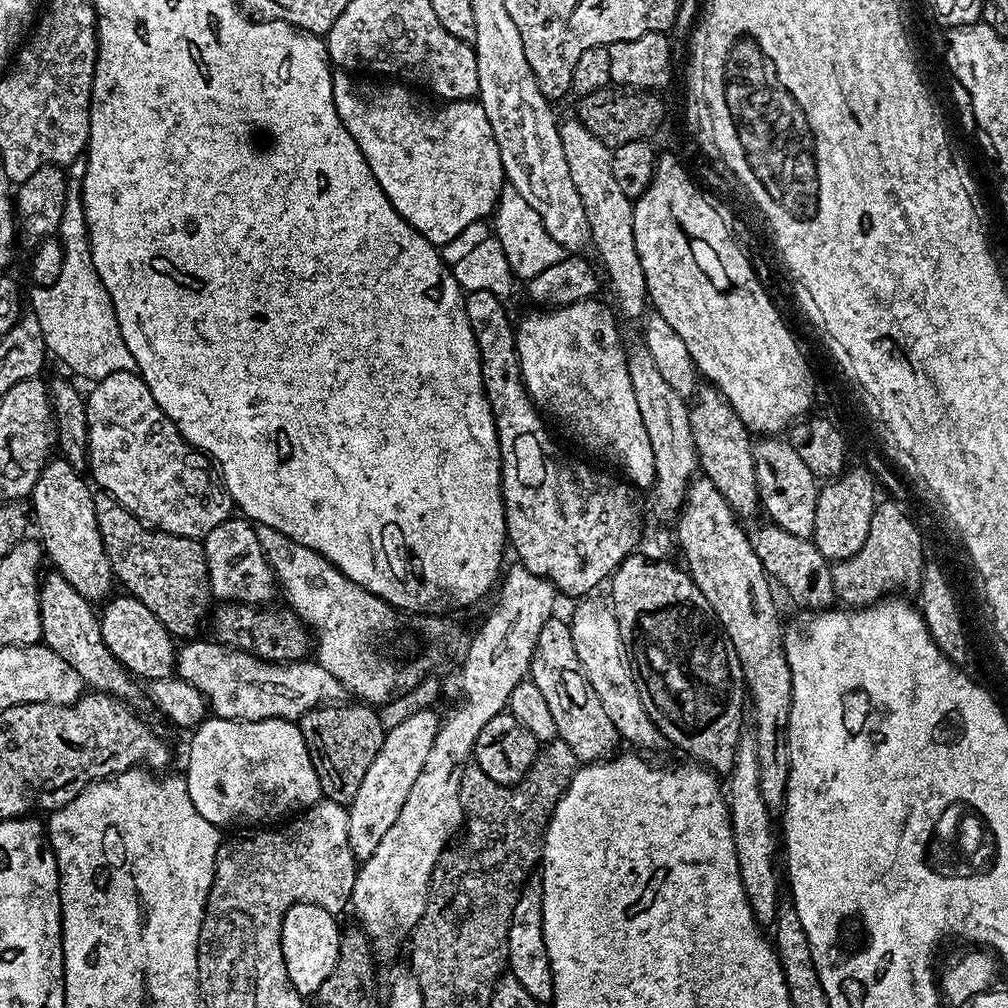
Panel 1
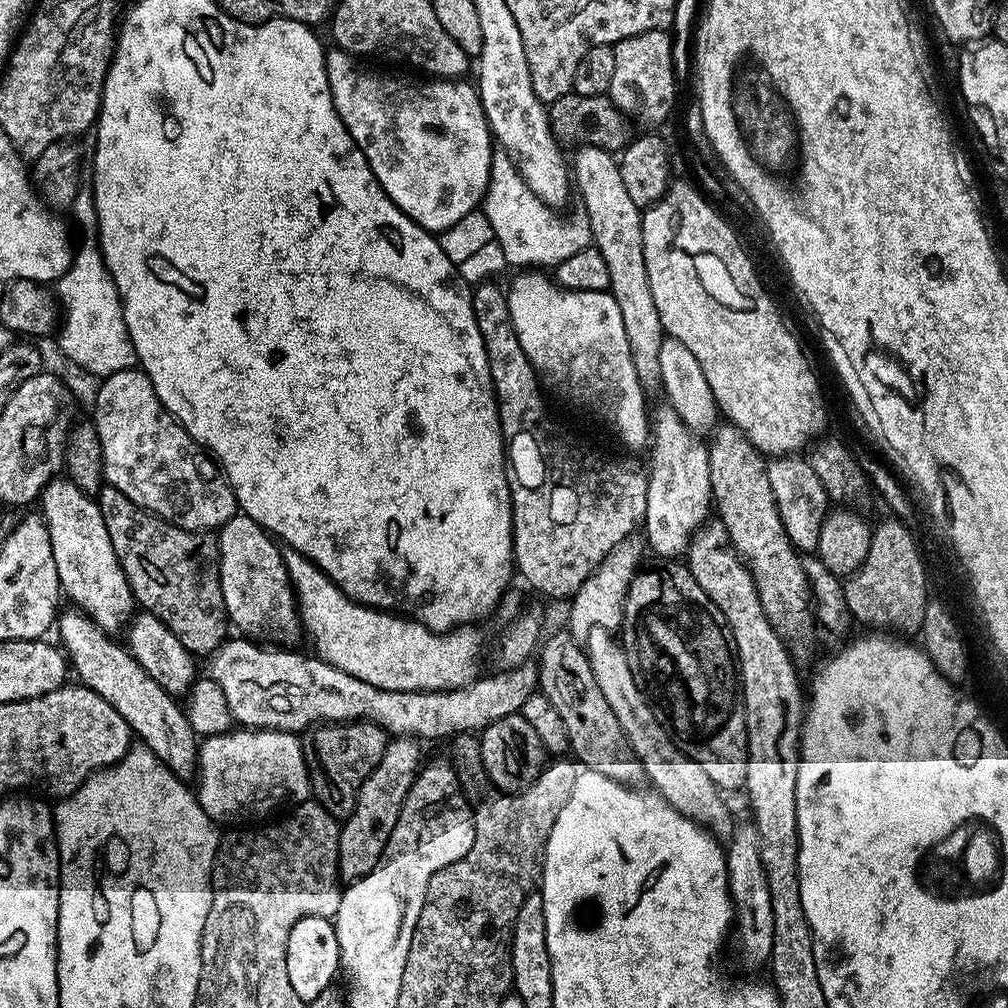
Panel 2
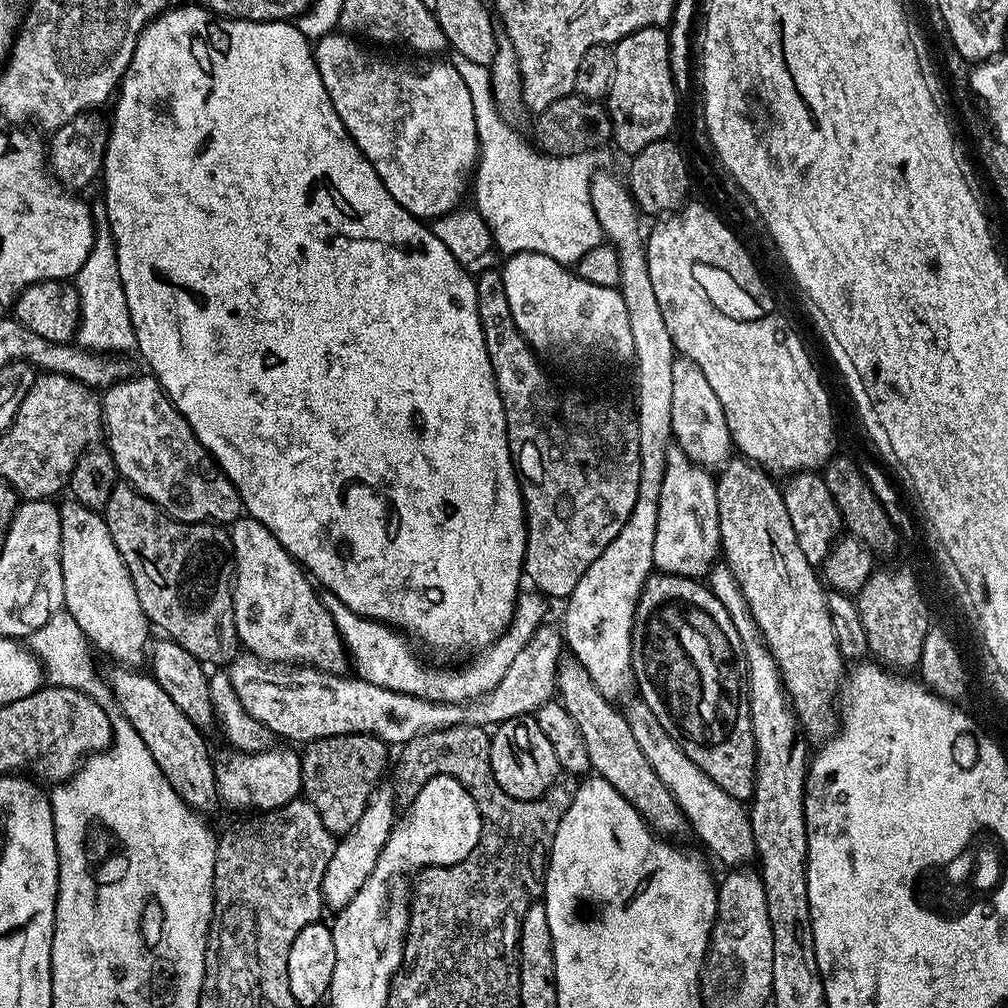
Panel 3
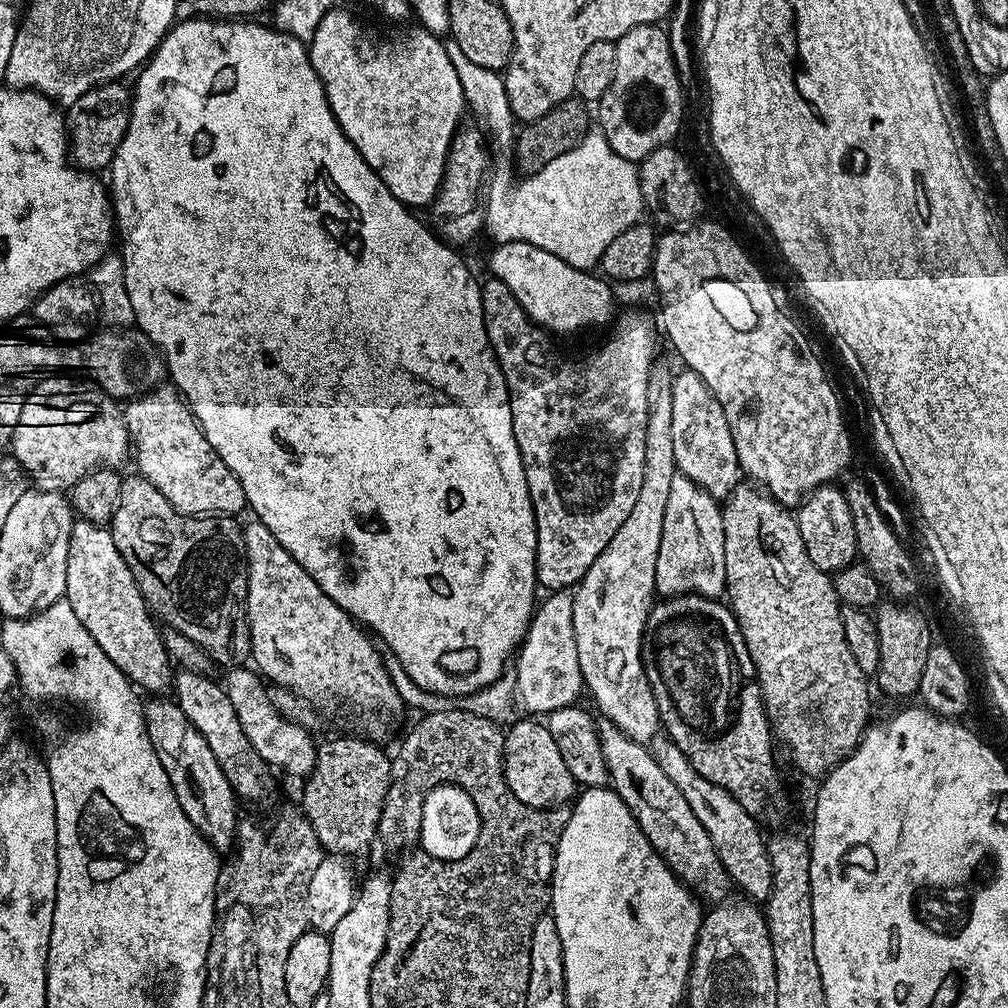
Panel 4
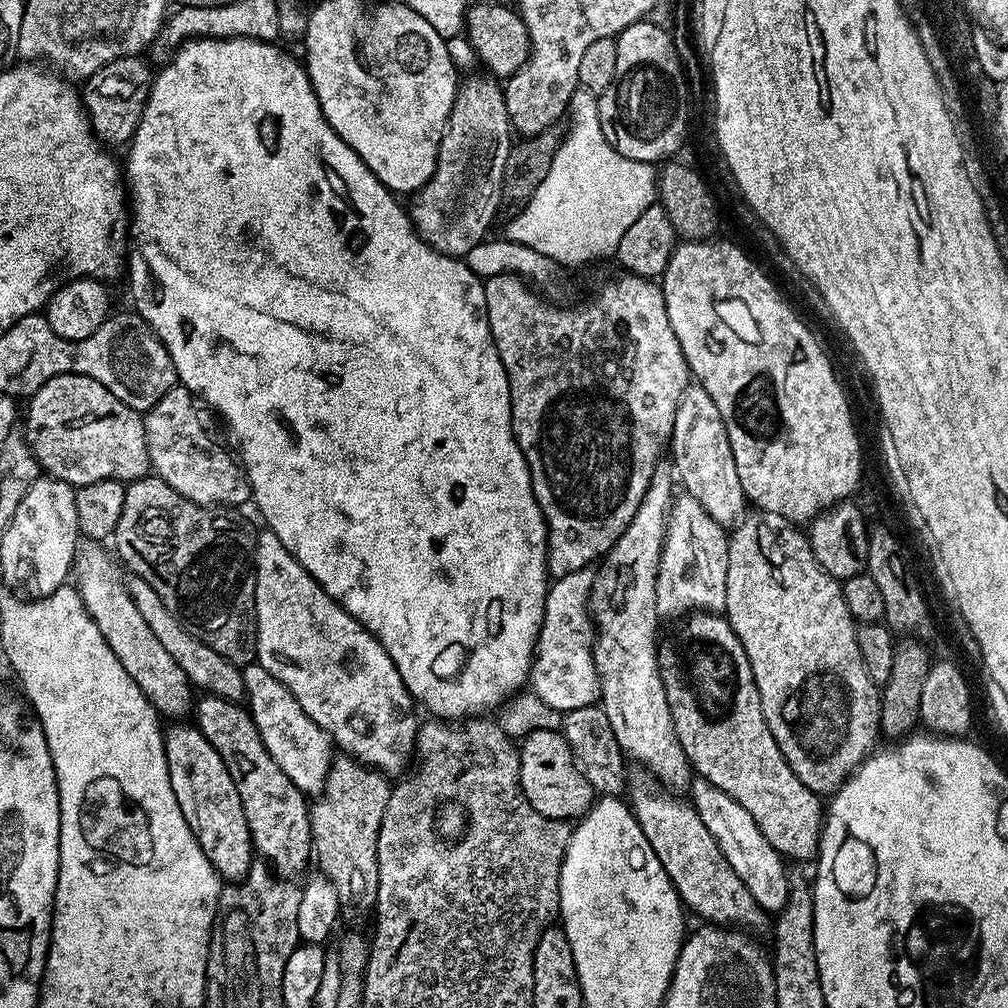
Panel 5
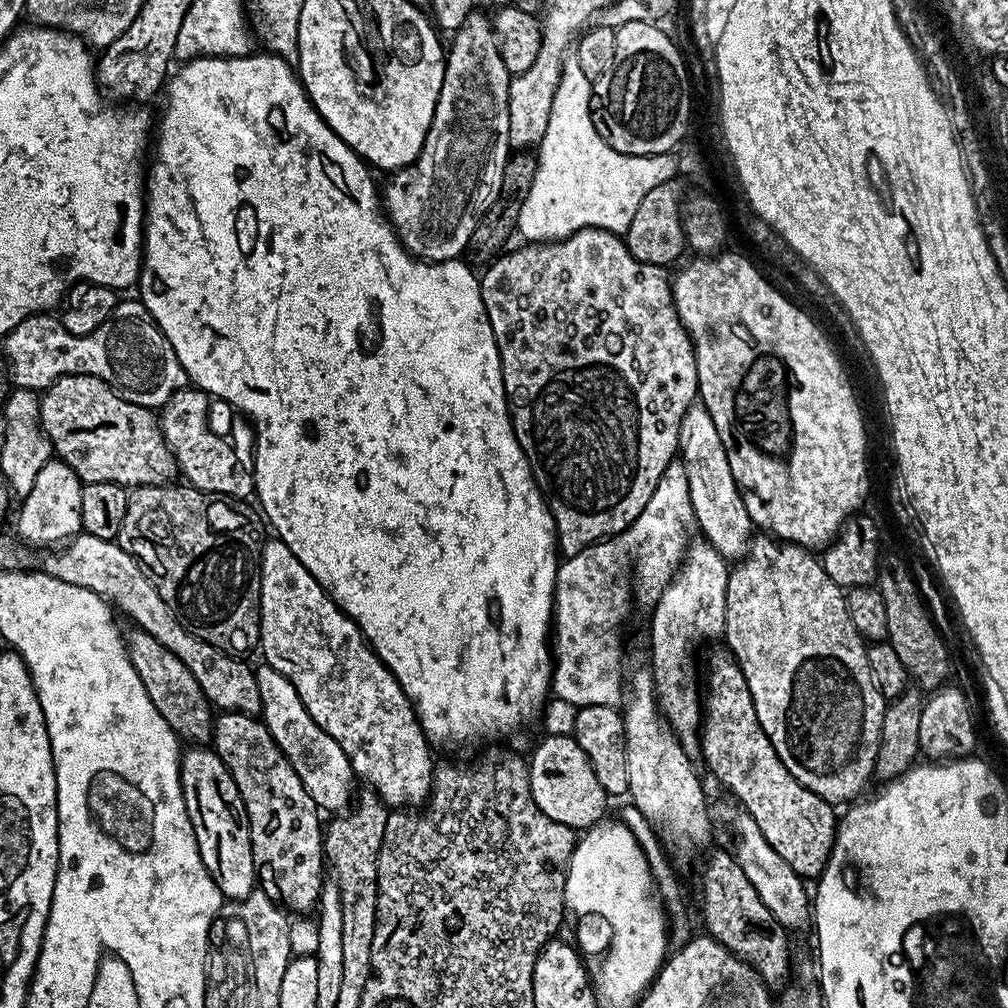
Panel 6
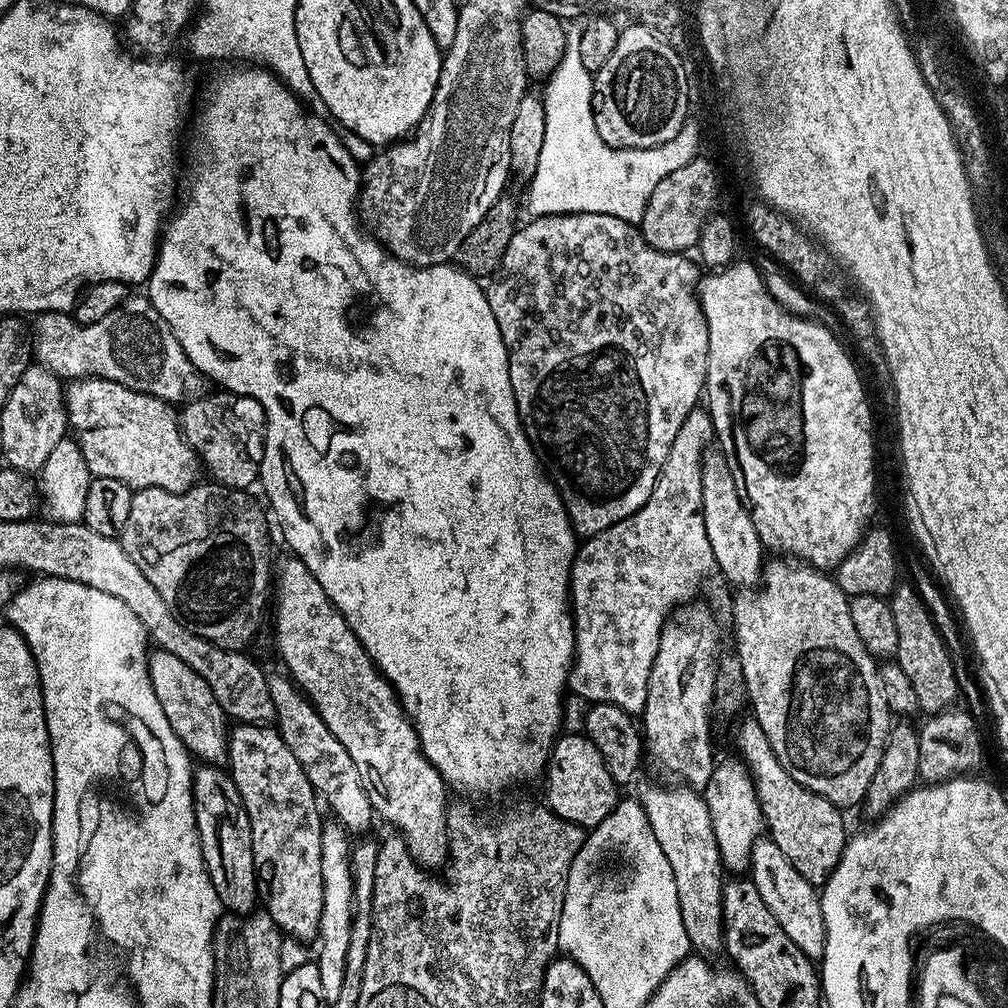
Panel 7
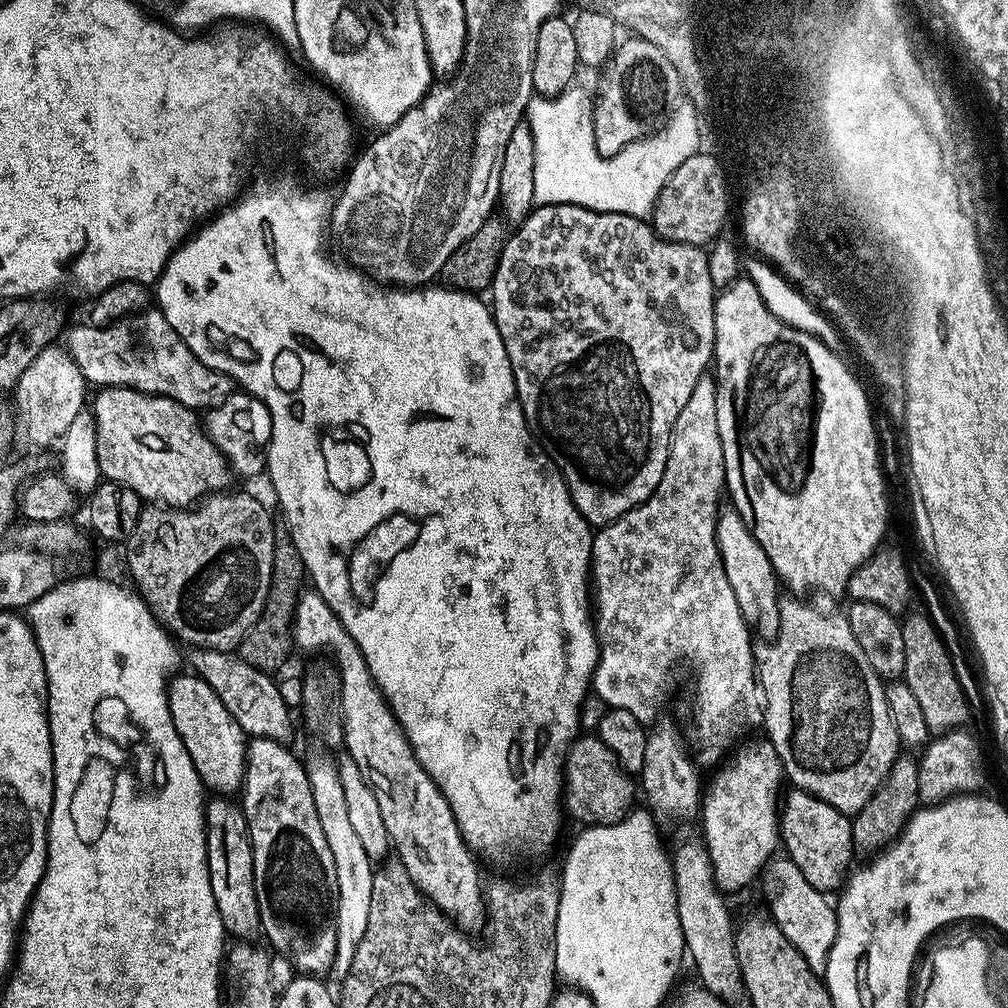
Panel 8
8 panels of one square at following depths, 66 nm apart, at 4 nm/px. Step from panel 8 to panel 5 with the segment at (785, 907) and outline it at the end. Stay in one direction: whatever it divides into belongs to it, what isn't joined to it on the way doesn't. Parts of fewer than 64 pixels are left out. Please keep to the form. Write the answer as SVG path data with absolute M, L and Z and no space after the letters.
M699 778L691 781L691 792L692 807L702 818L706 830L710 830L710 834L714 834L714 842L718 842L718 846L722 850L726 862L730 862L734 874L738 874L738 878L742 878L742 882L746 882L746 890L750 890L750 894L754 894L760 908L769 914L778 914L788 901L790 872L784 869L785 857L781 856L778 850L774 850L774 846L770 846L770 842L766 842L766 838L762 834L762 830L758 830L754 818L750 818L750 814L746 814L744 807L738 802L734 802L734 798L730 798L730 794L722 794L722 790L718 790L718 786Z

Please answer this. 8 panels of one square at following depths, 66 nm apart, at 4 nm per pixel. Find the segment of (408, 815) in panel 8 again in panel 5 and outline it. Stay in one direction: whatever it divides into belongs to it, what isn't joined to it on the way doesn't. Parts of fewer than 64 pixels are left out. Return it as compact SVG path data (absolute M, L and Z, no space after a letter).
M257 531L250 557L256 574L254 602L256 603L255 659L306 710L306 714L327 732L333 745L362 764L379 768L385 774L403 773L413 763L416 750L417 705L402 682L402 674L394 666L390 654L340 604L335 604L318 586L318 582L278 542L278 534Z

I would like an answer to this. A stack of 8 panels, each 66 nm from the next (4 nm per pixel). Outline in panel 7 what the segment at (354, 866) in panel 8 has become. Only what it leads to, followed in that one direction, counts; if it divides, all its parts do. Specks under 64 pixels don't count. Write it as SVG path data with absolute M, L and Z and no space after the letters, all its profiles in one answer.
M325 819L320 829L322 838L322 884L324 902L320 919L320 957L315 961L318 978L322 982L322 994L329 1005L338 1002L342 990L342 977L346 975L346 950L350 947L350 926L354 911L354 878L352 877L352 849L348 844L350 833L339 820Z

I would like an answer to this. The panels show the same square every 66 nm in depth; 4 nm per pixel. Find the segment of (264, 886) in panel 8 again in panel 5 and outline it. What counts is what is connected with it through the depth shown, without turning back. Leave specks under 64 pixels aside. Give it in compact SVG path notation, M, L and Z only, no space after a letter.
M207 694L201 695L194 704L194 719L195 727L199 728L200 733L208 739L210 746L214 746L214 750L218 750L218 754L222 758L222 762L226 766L226 770L230 774L230 778L234 778L234 786L238 790L238 798L242 798L242 806L244 807L244 813L246 814L246 822L248 823L248 829L252 835L252 847L255 855L259 857L261 861L267 862L272 871L279 874L284 878L296 878L296 875L307 866L308 860L310 864L310 857L313 855L312 851L312 831L310 830L310 818L308 817L310 811L309 801L306 799L304 793L298 791L294 786L294 782L290 782L290 778L286 778L286 774L282 774L282 770L278 770L278 762L274 762L274 758L270 758L270 754L266 750L266 746L262 742L262 738L258 734L258 728L254 726L252 721L252 715L249 714L247 707L243 703L233 702L230 700L224 700L221 696L210 696Z

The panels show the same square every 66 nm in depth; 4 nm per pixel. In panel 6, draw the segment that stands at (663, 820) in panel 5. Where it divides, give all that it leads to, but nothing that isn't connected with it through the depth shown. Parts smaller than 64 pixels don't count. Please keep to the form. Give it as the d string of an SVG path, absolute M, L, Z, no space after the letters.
M731 851L716 852L704 864L704 873L700 876L700 912L704 915L704 924L707 935L715 938L719 944L724 944L736 956L748 963L749 967L760 974L765 984L775 986L783 985L784 979L788 976L788 971L792 968L792 948L788 945L789 933L766 910L766 902L758 898L758 890L754 890L754 885L750 883L750 878L738 866L735 855Z

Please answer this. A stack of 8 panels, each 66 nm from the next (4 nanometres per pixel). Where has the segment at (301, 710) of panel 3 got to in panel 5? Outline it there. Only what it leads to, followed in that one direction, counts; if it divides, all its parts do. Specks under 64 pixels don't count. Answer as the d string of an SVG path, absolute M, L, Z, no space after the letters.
M591 567L574 570L574 574L555 577L551 581L544 599L544 617L540 623L540 633L536 639L536 651L532 658L532 675L530 677L531 695L537 696L560 713L578 710L582 706L596 704L600 700L600 677L596 674L596 663L592 657L594 643L594 625L588 606L588 595L592 593Z

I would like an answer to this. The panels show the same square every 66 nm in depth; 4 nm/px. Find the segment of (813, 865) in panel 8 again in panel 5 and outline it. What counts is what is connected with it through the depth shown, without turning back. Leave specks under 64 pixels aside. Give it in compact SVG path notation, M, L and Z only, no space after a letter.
M695 611L685 615L677 624L680 625L665 640L663 637L659 641L656 662L660 667L674 730L691 771L741 804L746 814L754 818L758 830L762 830L766 842L770 842L770 846L774 846L781 856L789 861L815 861L820 851L825 805L821 797L808 789L794 770L790 770L782 750L778 750L778 742L774 742L770 726L766 726L766 714L762 714L762 698L754 682L754 670L750 670L750 658L746 658L746 650L742 642L738 642L738 634L734 634L723 615L715 612Z

